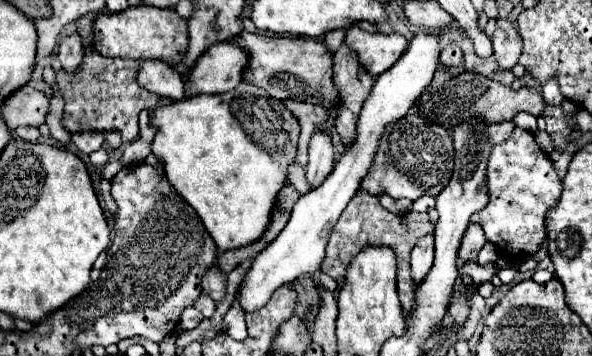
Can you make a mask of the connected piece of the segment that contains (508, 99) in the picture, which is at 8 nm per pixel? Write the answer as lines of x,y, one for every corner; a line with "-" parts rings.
463,72
439,90
425,90
421,100
417,102
417,112
421,116
427,116
427,118
435,116
435,122
447,130
453,130
461,118
471,118
471,116
479,116
487,120
487,124
513,120
519,112
529,112
539,118
543,114
543,108
545,108
545,100
541,90
537,88
513,90
503,82
495,82
475,72

